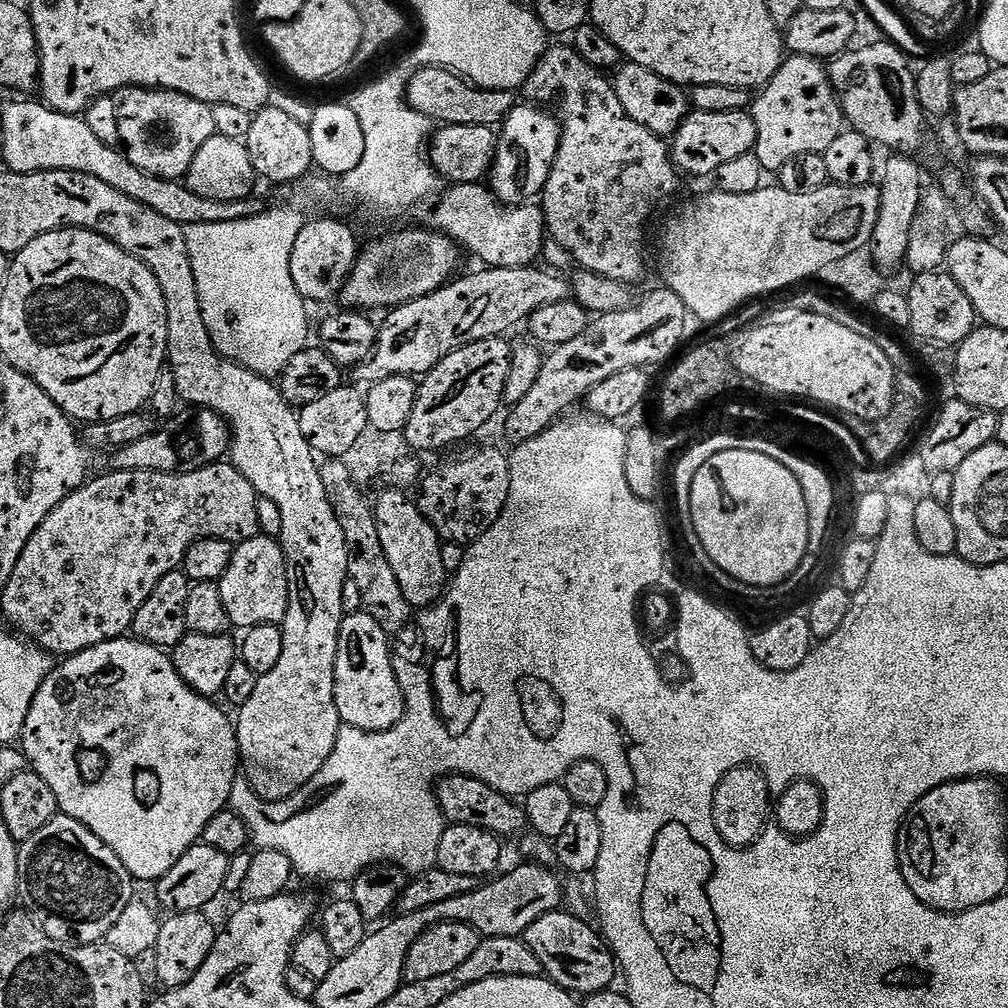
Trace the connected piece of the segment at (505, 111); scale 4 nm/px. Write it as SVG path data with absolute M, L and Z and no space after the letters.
M435 66L417 69L409 77L404 94L407 105L420 113L421 117L430 117L446 126L486 125L494 128L503 123L516 105L516 98L512 92L477 88L457 73Z

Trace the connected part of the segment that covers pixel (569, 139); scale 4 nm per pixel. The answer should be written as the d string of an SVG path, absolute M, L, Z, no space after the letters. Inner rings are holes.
M549 47L544 57L538 62L538 66L530 74L526 85L527 99L536 106L551 106L560 123L560 145L558 146L558 154L556 161L552 167L552 173L548 179L548 185L544 187L542 193L542 211L544 214L544 222L546 232L549 237L552 236L580 263L579 267L586 272L593 272L602 278L608 278L619 284L635 285L634 282L644 272L644 223L651 218L656 212L659 204L664 204L676 191L680 188L681 177L678 175L678 169L672 163L670 148L661 137L655 136L650 130L646 130L646 126L638 126L638 122L634 122L627 114L626 110L622 110L622 102L618 102L618 94L614 87L613 81L608 80L596 68L591 68L578 53L572 48L556 48Z

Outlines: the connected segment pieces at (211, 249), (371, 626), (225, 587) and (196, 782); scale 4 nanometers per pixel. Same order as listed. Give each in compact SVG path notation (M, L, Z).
M284 204L281 208L262 210L256 216L234 222L189 224L184 228L184 241L194 270L196 294L208 336L225 361L241 364L254 374L279 377L286 362L306 346L304 324L292 320L292 307L298 303L296 287L290 278L290 254L298 234L304 229L306 216Z
M361 610L345 615L340 622L340 633L338 634L338 654L336 655L336 665L334 666L334 682L336 683L336 709L340 715L341 721L349 728L357 728L363 732L388 732L395 728L404 718L404 709L406 707L406 697L400 690L400 683L396 680L396 671L392 668L393 653L388 652L389 633L385 632L384 625L379 624L375 618L369 616L367 612Z
M258 534L249 540L239 541L232 549L230 566L226 566L226 574L218 581L222 596L222 606L226 606L229 625L247 630L263 624L283 625L284 615L288 609L288 567L284 561L284 551L280 548L279 539Z
M121 638L107 640L104 644L99 644L98 654L94 654L94 656L104 660L104 662L100 662L100 666L106 664L108 658L126 658L126 662L122 662L122 666L134 670L132 682L130 682L130 674L126 674L128 682L122 674L122 678L116 680L110 690L98 694L100 702L106 700L106 696L110 696L110 712L104 712L102 706L94 706L94 702L90 698L82 700L82 704L78 702L78 706L68 706L68 698L62 696L62 684L58 686L56 680L47 677L37 690L36 695L32 697L31 704L28 705L28 712L24 716L24 727L20 730L18 744L24 753L25 761L30 765L31 771L40 776L42 782L46 782L46 786L50 786L50 790L56 799L57 809L63 815L74 818L82 826L89 828L120 859L122 866L128 871L128 875L132 877L133 881L149 880L149 882L155 882L166 875L170 866L174 866L174 862L178 862L178 858L182 858L182 854L186 854L186 850L190 850L192 845L203 837L206 822L210 822L210 818L214 818L214 814L225 811L229 807L234 796L234 789L237 787L237 785L235 786L236 772L238 776L238 765L241 763L236 730L230 716L228 720L227 714L216 705L216 702L213 702L207 696L199 696L193 688L188 687L188 683L178 674L178 670L172 663L167 651L158 649L152 644L144 644L141 640L135 638Z

